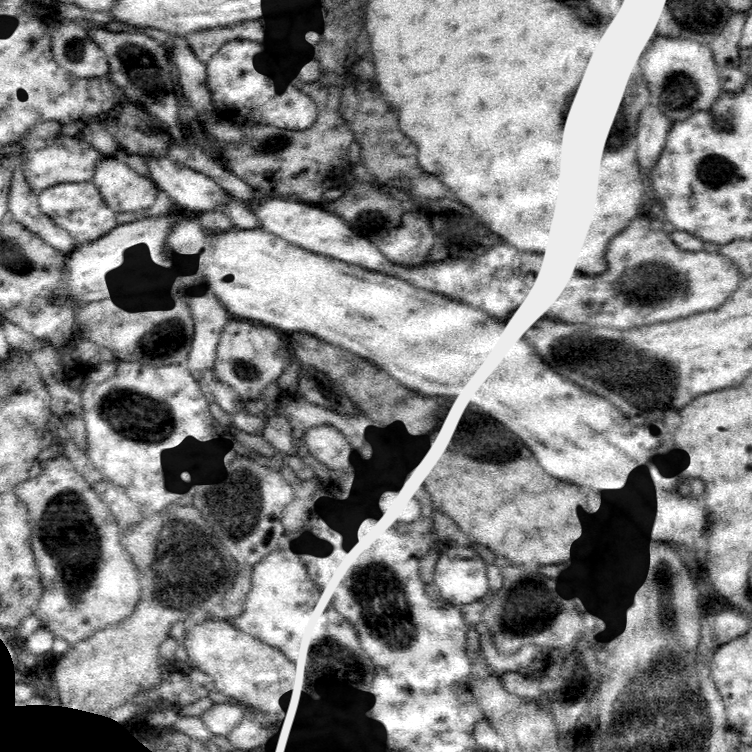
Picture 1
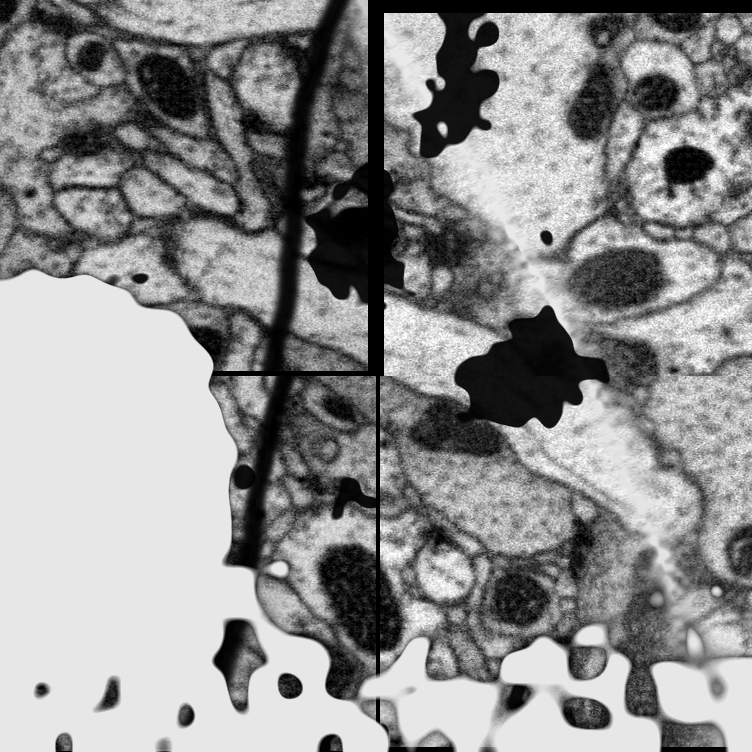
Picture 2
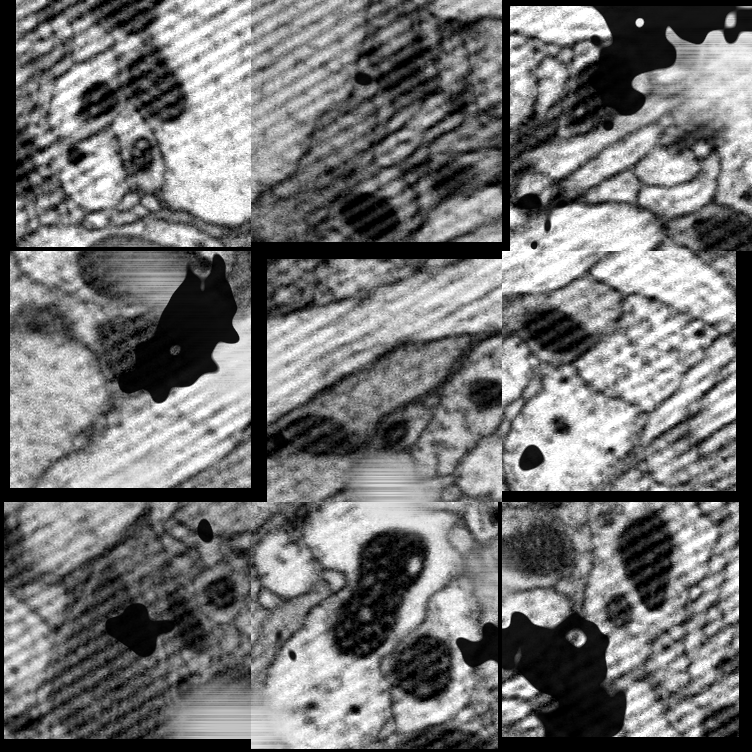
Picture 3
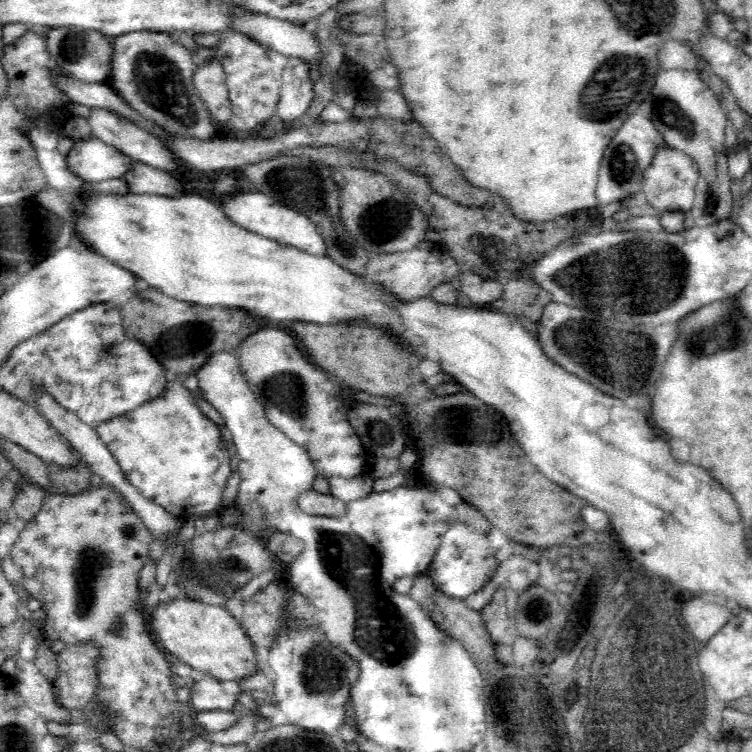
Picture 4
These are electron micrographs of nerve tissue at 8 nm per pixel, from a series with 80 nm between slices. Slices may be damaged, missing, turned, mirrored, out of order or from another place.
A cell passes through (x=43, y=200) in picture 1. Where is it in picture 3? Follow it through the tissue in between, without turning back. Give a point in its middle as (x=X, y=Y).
(x=683, y=200)

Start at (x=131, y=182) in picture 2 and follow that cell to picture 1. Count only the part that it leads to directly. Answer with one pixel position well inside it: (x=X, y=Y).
(x=124, y=190)

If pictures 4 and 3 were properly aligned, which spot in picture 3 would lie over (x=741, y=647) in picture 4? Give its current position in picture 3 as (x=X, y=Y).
(x=14, y=633)

